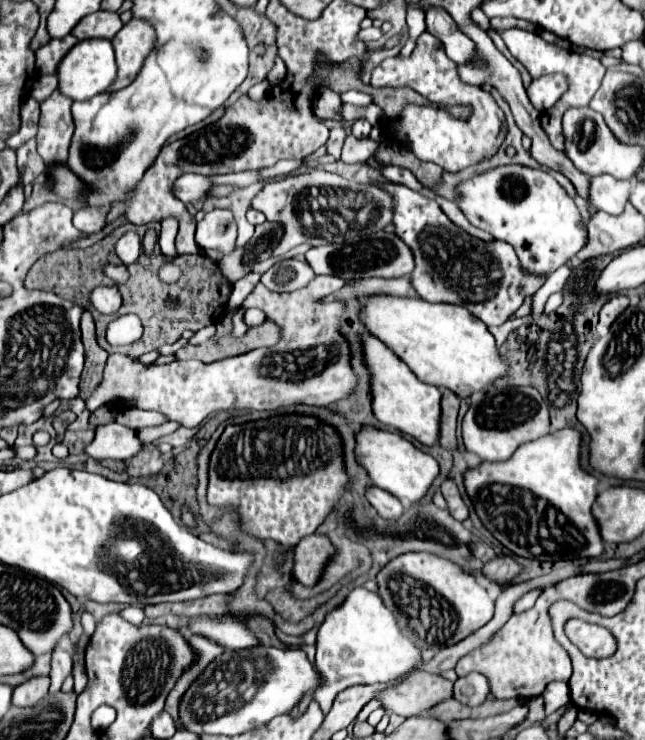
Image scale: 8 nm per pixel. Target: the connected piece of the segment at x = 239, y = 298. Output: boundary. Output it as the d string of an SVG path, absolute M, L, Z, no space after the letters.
M251 272L251 274L243 276L239 282L235 282L235 284L233 284L233 290L231 290L231 296L229 296L227 306L229 306L229 308L237 308L237 306L241 306L241 304L243 304L243 300L245 300L245 298L253 292L253 288L259 284L259 280L261 280L261 274Z

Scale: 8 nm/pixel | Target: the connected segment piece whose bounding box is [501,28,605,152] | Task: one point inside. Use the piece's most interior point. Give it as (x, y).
(584, 74)

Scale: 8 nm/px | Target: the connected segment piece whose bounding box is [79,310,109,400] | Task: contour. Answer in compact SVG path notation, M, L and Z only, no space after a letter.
M85 310L81 316L81 332L83 332L83 346L85 346L85 368L79 382L79 398L87 400L93 388L102 380L109 355L95 340L95 322L89 310Z

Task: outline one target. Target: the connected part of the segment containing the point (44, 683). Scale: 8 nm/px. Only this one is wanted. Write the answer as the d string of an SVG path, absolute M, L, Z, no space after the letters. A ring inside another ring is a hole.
M37 676L33 680L27 680L25 684L19 684L13 690L13 704L19 708L33 708L39 700L43 700L49 692L49 678Z

